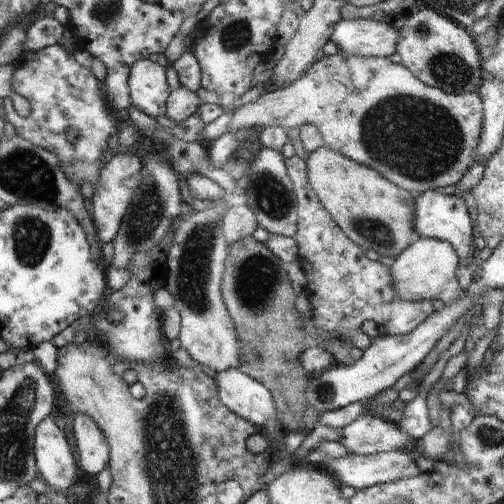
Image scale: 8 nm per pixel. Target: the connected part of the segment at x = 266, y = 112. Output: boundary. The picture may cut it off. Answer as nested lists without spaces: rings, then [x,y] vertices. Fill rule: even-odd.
[[[339,51],[334,55],[326,55],[317,60],[308,70],[293,83],[284,84],[280,88],[272,88],[266,91],[256,102],[246,103],[236,108],[229,130],[248,128],[256,125],[263,128],[272,125],[278,125],[285,130],[301,127],[305,124],[313,124],[318,127],[320,134],[323,136],[326,148],[335,150],[357,163],[366,165],[368,168],[374,169],[378,174],[387,178],[392,184],[406,189],[408,192],[420,192],[438,190],[444,186],[456,185],[457,182],[465,175],[465,172],[476,162],[476,149],[483,127],[483,104],[478,92],[454,94],[447,93],[436,87],[424,84],[413,72],[410,72],[402,63],[394,63],[388,57],[363,57],[356,55],[346,55]]]

